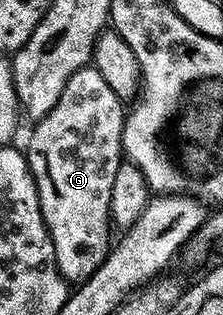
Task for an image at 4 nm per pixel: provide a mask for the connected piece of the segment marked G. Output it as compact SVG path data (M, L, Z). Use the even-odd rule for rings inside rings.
M93 64L80 68L80 72L76 72L72 77L70 77L62 96L64 101L58 102L56 108L52 108L50 114L45 114L43 118L37 119L37 121L33 123L34 131L31 132L30 139L27 140L26 146L24 145L24 153L26 155L28 168L34 177L36 192L38 193L38 199L40 200L40 212L44 216L44 224L48 228L48 236L54 245L56 262L60 268L60 272L65 276L67 283L81 284L85 282L87 278L92 276L92 272L96 272L100 268L100 264L112 249L112 239L110 240L110 232L112 233L110 201L112 200L112 186L116 167L114 153L117 155L120 150L120 135L122 132L124 114L123 111L118 111L120 99L116 96L116 92L112 92L108 80L104 80L104 76L100 76L100 72L95 66L93 66Z

